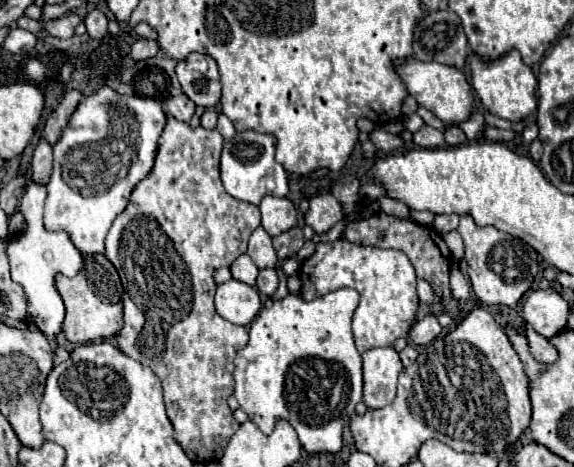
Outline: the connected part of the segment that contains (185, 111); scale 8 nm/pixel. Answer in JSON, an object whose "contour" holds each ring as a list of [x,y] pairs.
{"contour":[[[178,94],[166,100],[166,112],[180,122],[190,122],[190,118],[194,116],[194,104],[192,100],[188,100],[188,96]]]}

